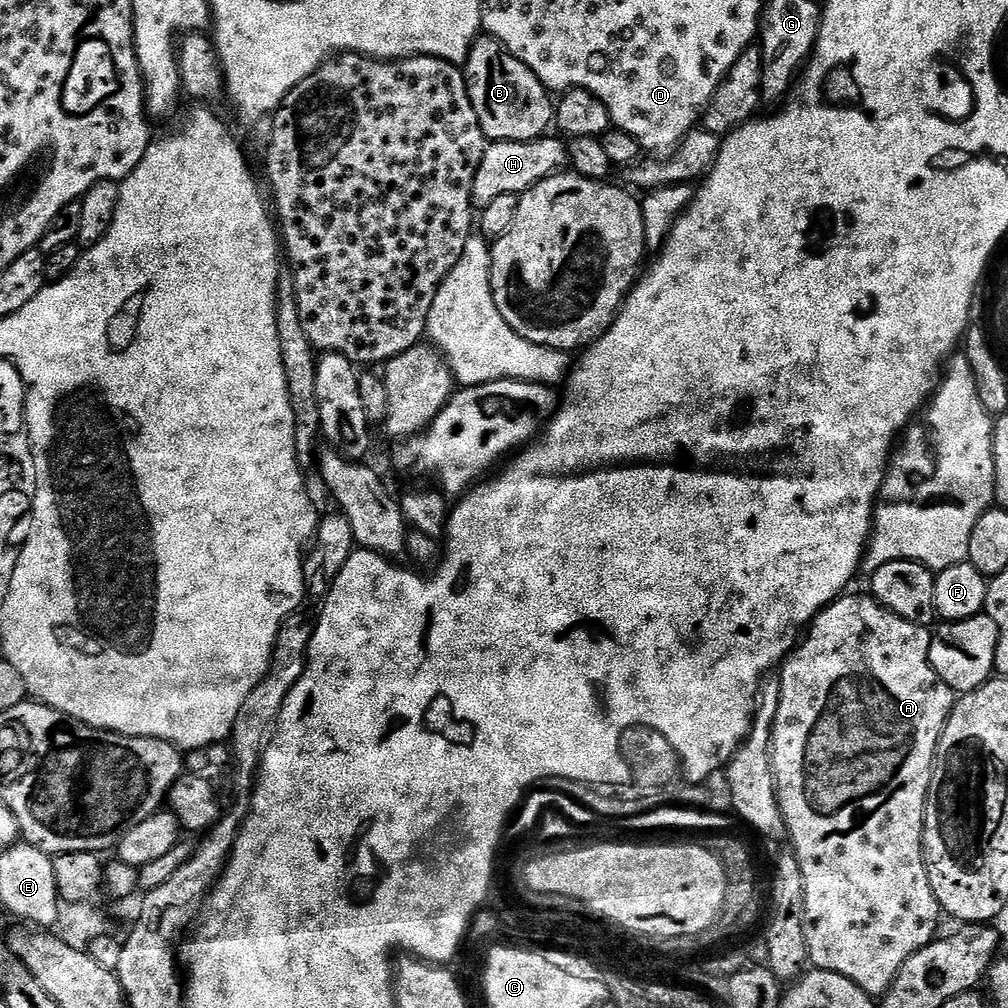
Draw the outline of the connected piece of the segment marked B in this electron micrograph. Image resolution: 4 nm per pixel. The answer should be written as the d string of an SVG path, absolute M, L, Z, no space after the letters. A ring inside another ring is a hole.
M477 38L471 42L468 55L462 61L464 67L464 96L462 92L462 104L468 107L474 123L480 127L480 132L485 136L485 141L495 142L530 142L541 139L547 128L553 127L552 110L553 97L549 89L540 83L538 77L533 74L522 62L514 57L505 55L499 44L491 38Z

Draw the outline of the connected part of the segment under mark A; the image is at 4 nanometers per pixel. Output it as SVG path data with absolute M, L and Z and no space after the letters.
M849 594L841 595L839 598L820 609L815 616L812 617L807 625L808 633L804 636L804 641L797 646L796 649L787 653L786 659L779 665L778 673L780 672L780 697L776 700L776 708L772 712L772 730L768 742L768 766L772 778L772 790L777 808L780 809L782 818L784 819L784 830L787 839L792 839L792 848L796 851L794 863L798 869L798 879L800 888L804 892L802 901L802 921L804 923L804 941L806 942L806 950L808 958L813 969L822 972L833 972L842 978L846 978L850 982L854 982L854 986L858 986L866 993L867 996L873 998L883 997L888 991L889 986L894 982L894 978L898 974L898 970L905 964L911 956L918 950L922 950L928 944L932 943L937 935L936 923L942 917L942 909L940 903L934 898L934 890L930 890L930 878L926 878L926 870L924 869L924 851L922 850L922 830L924 829L924 807L926 806L926 790L930 786L930 774L932 773L932 759L936 753L936 743L944 729L944 723L948 721L948 715L952 713L952 708L956 705L958 699L957 693L945 686L938 678L938 674L930 666L930 642L932 641L932 632L925 627L924 624L915 624L906 618L898 618L898 614L894 614L890 610L883 608L877 600L873 600L871 595L864 596L848 596Z

